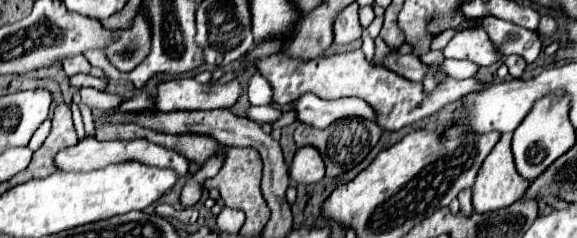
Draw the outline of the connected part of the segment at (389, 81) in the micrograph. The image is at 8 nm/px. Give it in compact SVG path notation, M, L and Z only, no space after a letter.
M362 50L334 54L334 56L320 56L320 58L314 58L308 62L294 60L294 58L282 56L282 52L276 52L264 60L258 60L256 66L262 72L262 76L268 78L268 82L272 84L274 102L278 102L278 104L294 102L294 100L298 100L298 96L302 96L306 92L312 92L324 100L358 96L376 108L378 124L386 130L400 130L402 126L414 124L422 118L436 114L446 104L462 98L464 94L486 86L486 82L478 80L476 76L468 78L468 80L460 80L460 82L450 78L450 80L444 80L442 84L438 84L438 90L434 90L432 96L424 96L420 82L412 82L384 66L376 66L376 64L368 62L364 58Z

